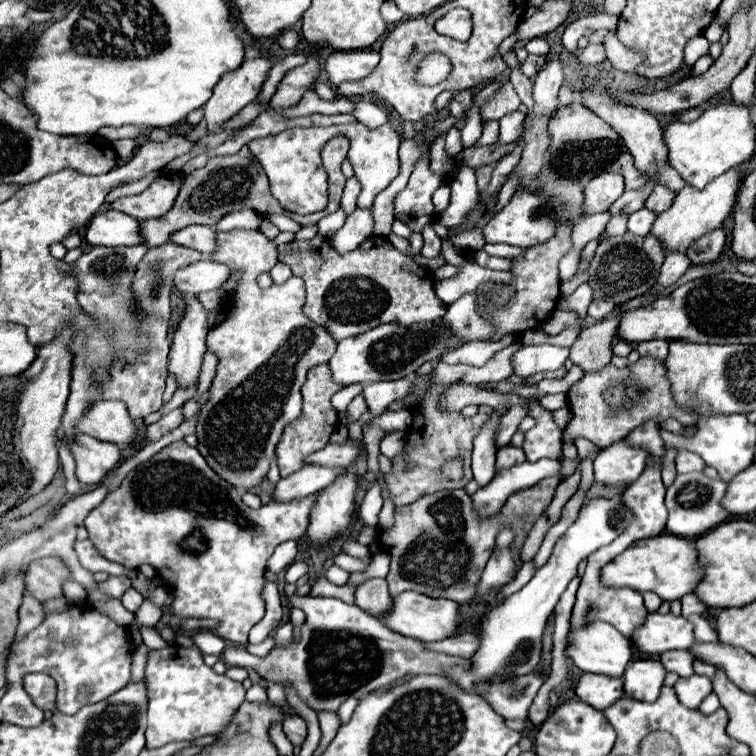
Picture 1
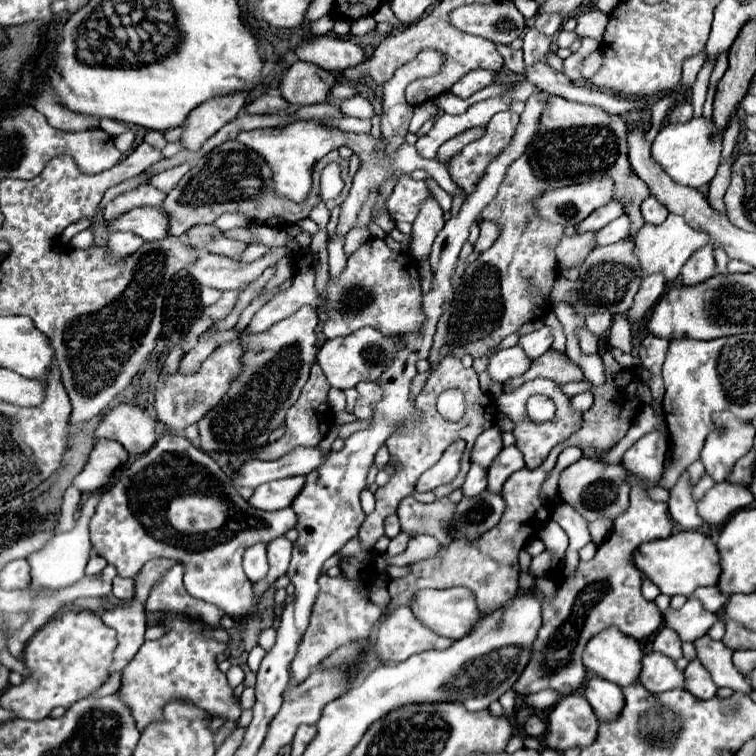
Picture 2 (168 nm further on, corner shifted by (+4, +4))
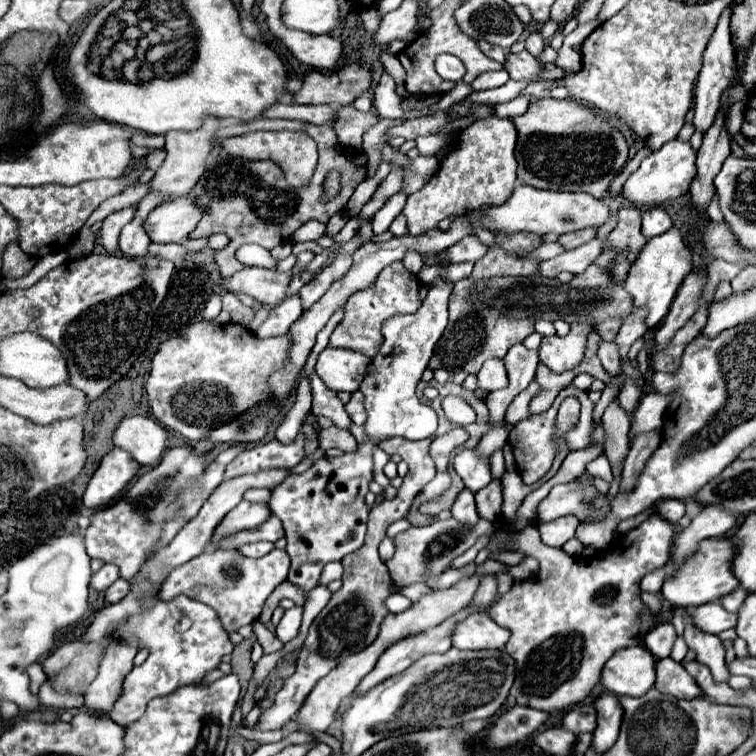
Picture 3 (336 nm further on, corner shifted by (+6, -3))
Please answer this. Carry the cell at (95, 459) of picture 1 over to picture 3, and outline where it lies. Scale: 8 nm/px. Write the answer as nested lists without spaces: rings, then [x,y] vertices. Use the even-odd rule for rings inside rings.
[[[113,447],[99,463],[97,471],[93,473],[87,489],[83,493],[83,505],[89,509],[99,509],[111,503],[125,485],[137,475],[139,463],[127,455],[127,451]]]

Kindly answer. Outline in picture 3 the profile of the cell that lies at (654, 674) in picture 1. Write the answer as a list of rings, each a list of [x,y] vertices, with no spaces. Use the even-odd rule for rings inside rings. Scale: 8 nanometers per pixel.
[[[661,659],[655,663],[655,689],[667,695],[675,695],[677,699],[691,699],[695,695],[701,695],[695,679],[683,669],[681,663],[675,663],[673,659]]]

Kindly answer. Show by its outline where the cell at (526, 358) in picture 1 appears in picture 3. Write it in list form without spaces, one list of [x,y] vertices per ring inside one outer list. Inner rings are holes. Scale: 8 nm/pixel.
[[[487,359],[481,367],[481,371],[477,373],[479,379],[479,387],[489,391],[497,391],[507,387],[507,369],[503,359]]]

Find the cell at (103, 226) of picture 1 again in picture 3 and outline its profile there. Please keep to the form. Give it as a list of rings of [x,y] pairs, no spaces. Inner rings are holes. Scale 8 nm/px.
[[[175,197],[171,201],[155,207],[149,213],[149,217],[145,219],[143,227],[145,227],[145,231],[147,231],[147,235],[153,243],[181,243],[197,227],[197,223],[201,219],[201,213],[203,213],[203,209],[197,209],[195,203],[191,203],[191,199]]]

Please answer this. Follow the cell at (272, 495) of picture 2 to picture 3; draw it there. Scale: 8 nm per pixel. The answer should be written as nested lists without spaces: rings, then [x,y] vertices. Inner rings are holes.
[[[241,501],[235,509],[231,509],[223,523],[219,523],[217,527],[217,533],[213,535],[211,539],[211,545],[219,543],[225,535],[231,535],[231,533],[237,533],[241,529],[251,529],[251,527],[257,527],[259,523],[267,521],[271,517],[271,509],[269,509],[269,503],[249,503],[249,501]]]

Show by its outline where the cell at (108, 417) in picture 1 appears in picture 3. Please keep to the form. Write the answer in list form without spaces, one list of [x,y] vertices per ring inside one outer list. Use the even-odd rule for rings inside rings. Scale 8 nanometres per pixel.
[[[125,417],[113,433],[113,443],[125,449],[139,465],[155,465],[165,451],[167,431],[149,417]]]

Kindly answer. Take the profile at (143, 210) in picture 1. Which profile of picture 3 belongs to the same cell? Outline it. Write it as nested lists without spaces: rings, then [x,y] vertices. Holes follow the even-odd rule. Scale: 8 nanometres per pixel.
[[[131,205],[131,207],[125,207],[121,211],[115,211],[103,219],[101,243],[109,253],[113,253],[113,249],[117,249],[119,231],[121,231],[121,227],[125,227],[135,217],[135,211],[137,211],[137,205]]]

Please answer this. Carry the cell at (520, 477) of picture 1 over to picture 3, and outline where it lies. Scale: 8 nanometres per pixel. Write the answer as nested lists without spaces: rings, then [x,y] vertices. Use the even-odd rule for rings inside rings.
[[[437,519],[427,527],[411,527],[403,533],[399,533],[395,541],[395,555],[393,559],[385,561],[391,579],[397,585],[411,585],[417,581],[423,581],[423,573],[433,571],[433,573],[443,573],[445,567],[459,555],[463,555],[467,549],[471,549],[477,539],[487,537],[495,533],[495,525],[487,519],[479,519],[475,525],[463,525],[457,519]]]

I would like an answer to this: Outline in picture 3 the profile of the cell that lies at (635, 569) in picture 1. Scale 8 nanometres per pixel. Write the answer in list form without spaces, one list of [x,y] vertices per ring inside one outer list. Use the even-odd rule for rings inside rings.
[[[705,539],[703,543],[699,543],[699,549],[691,553],[691,557],[687,557],[687,561],[683,561],[683,565],[675,573],[665,577],[661,587],[663,599],[669,601],[673,607],[697,607],[729,595],[739,585],[739,581],[731,573],[733,555],[735,549],[729,539]]]

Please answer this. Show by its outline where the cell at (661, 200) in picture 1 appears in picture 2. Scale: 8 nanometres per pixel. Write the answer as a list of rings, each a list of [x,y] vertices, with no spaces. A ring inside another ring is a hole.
[[[649,196],[647,200],[643,200],[641,212],[643,212],[645,222],[649,222],[649,224],[661,224],[669,214],[669,210],[655,196]]]

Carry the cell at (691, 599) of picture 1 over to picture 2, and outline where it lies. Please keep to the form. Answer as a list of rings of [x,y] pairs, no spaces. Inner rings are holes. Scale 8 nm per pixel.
[[[711,586],[711,588],[697,588],[693,592],[693,596],[697,600],[703,600],[703,606],[709,610],[709,612],[719,612],[727,600],[729,600],[729,594],[721,592],[717,586]]]

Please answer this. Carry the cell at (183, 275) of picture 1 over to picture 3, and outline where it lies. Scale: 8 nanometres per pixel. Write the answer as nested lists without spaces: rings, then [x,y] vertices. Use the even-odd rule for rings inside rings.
[[[243,267],[231,277],[221,279],[221,287],[229,293],[245,293],[261,303],[281,303],[291,281],[289,273],[275,273],[263,267]]]

